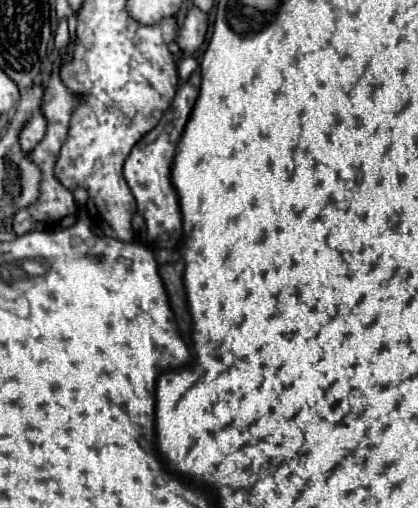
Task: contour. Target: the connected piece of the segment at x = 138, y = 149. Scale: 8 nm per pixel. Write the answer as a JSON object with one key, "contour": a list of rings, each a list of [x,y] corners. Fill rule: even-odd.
{"contour":[[[189,82],[183,84],[177,90],[175,100],[173,100],[171,108],[165,112],[165,116],[161,118],[161,122],[135,144],[135,148],[131,150],[131,154],[125,162],[125,170],[123,170],[125,180],[127,180],[131,192],[137,200],[137,210],[141,212],[141,216],[147,222],[149,240],[157,248],[175,248],[181,240],[181,234],[183,234],[179,198],[177,198],[177,192],[171,184],[171,168],[173,168],[177,144],[181,140],[181,134],[185,130],[189,114],[197,102],[197,96],[199,96],[197,90]]]}

